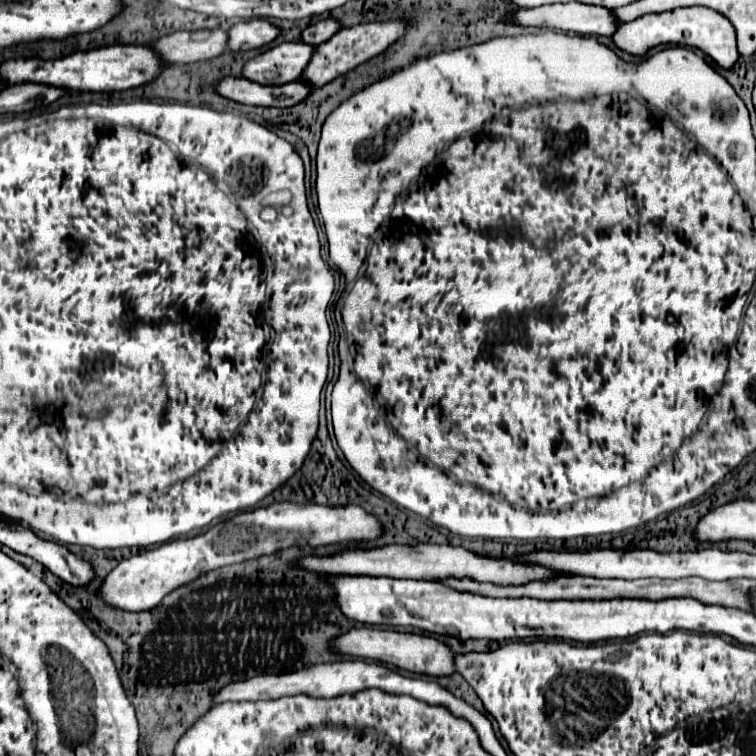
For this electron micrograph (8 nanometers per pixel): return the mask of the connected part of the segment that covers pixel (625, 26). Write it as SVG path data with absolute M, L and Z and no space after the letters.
M701 6L679 8L679 10L669 10L669 12L659 12L659 14L643 14L637 20L621 22L615 34L611 34L611 40L615 42L619 50L631 56L645 56L651 48L661 46L661 44L675 44L675 46L689 46L689 48L697 48L705 52L721 68L731 68L739 58L731 22L725 16L709 8L701 8Z

